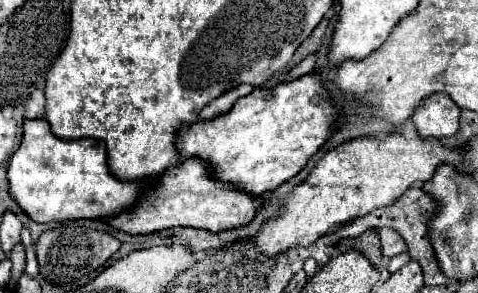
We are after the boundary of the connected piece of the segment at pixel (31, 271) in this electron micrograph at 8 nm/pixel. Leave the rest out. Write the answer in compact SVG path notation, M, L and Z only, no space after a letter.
M29 247L29 251L27 251L27 269L25 269L25 273L29 275L29 277L39 277L39 265L37 265L37 257L35 257L35 247Z

